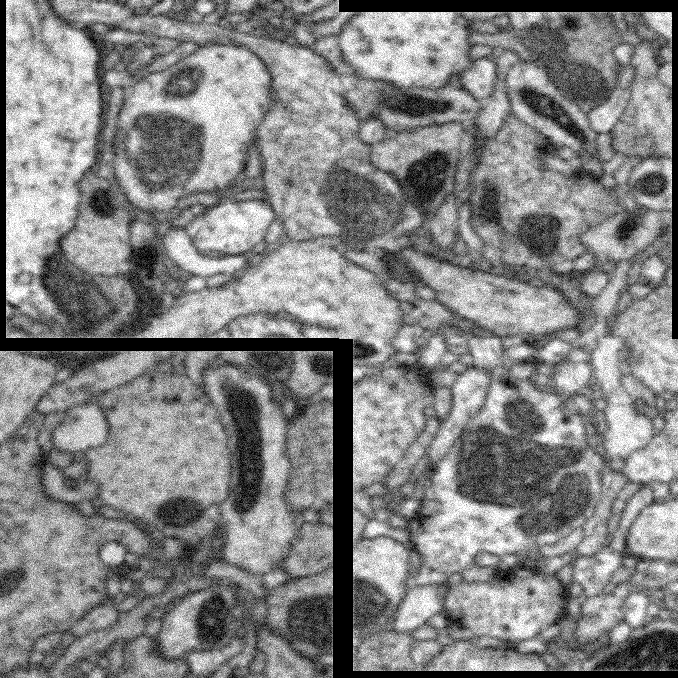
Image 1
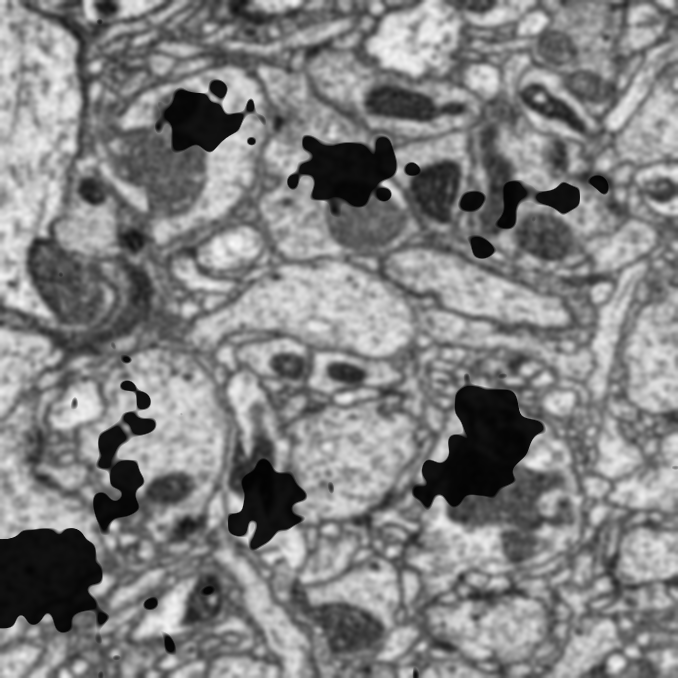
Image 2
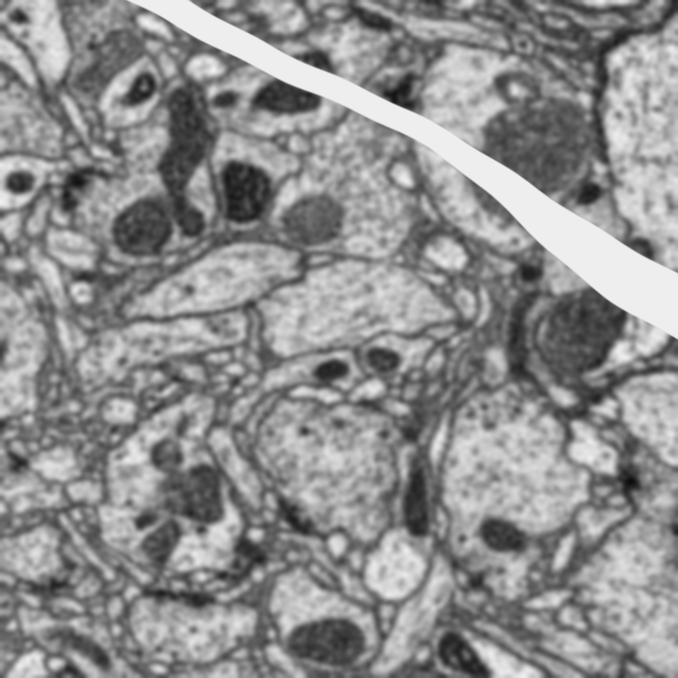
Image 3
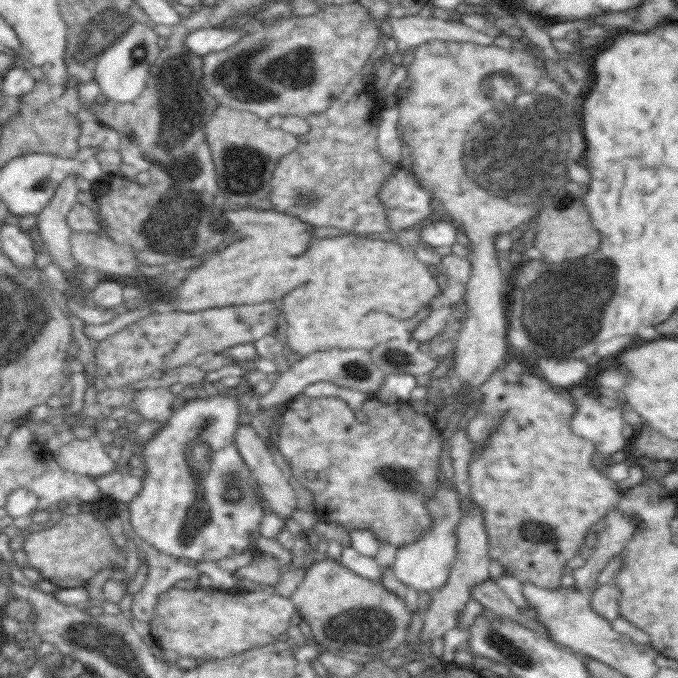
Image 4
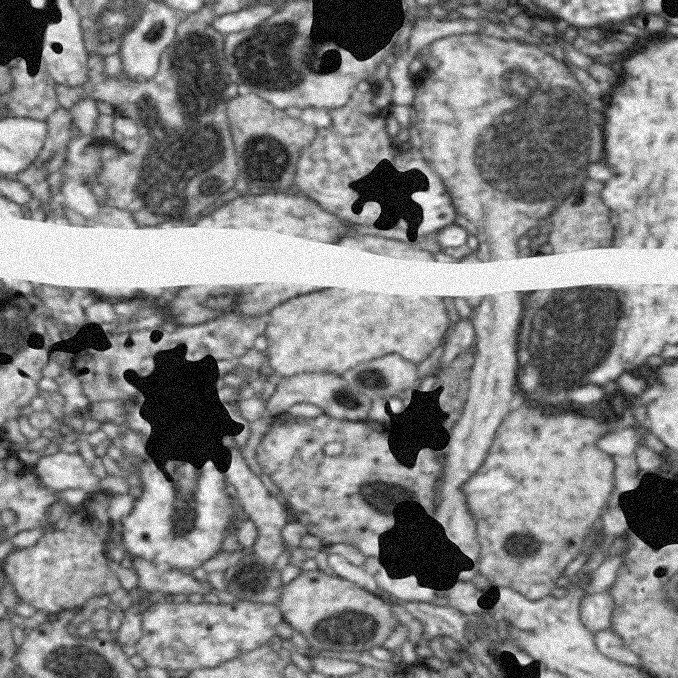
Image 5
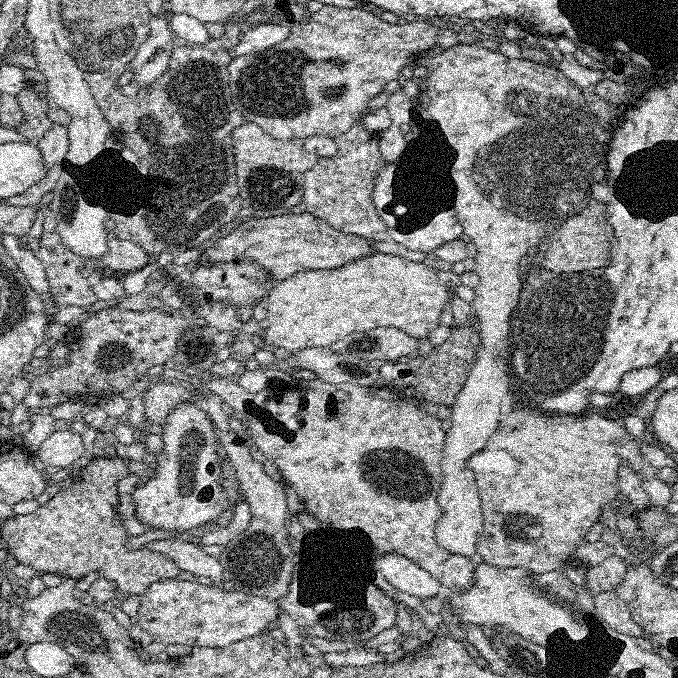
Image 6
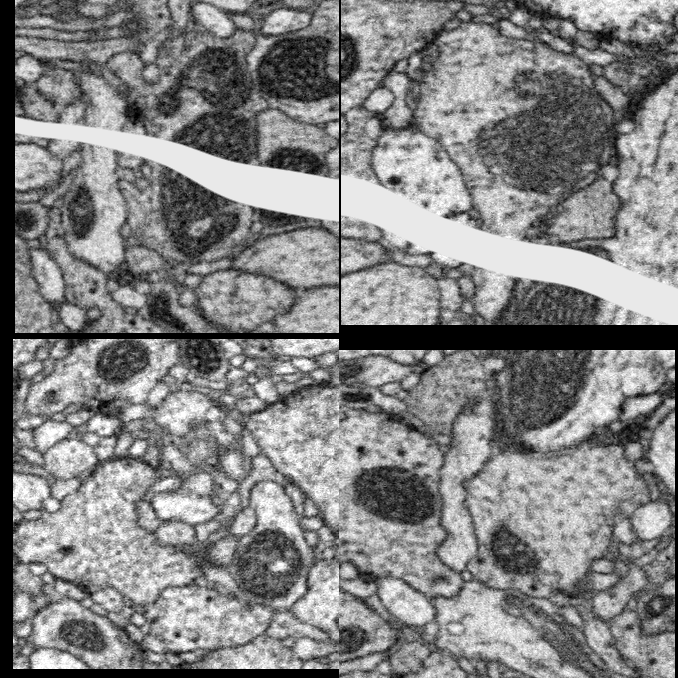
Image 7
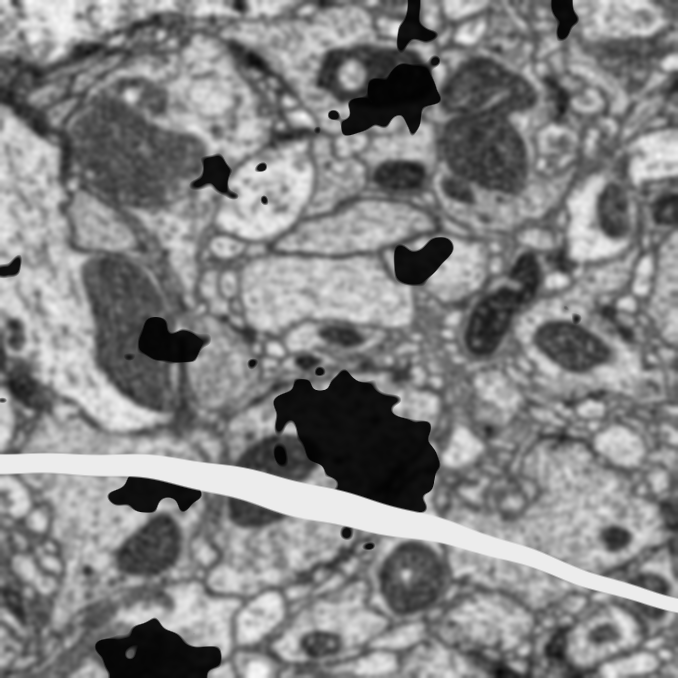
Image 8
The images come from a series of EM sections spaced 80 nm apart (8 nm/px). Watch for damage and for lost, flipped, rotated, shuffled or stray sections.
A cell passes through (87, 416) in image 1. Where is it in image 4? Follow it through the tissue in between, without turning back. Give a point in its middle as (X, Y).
(604, 426)

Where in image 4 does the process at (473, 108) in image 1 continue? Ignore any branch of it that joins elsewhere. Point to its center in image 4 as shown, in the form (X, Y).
(297, 66)

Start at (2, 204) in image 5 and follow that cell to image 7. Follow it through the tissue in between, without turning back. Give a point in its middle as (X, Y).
(48, 275)

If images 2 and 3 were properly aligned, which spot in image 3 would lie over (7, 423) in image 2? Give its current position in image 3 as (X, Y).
(652, 462)

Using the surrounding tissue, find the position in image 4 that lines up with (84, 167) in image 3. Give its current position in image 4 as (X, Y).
(105, 168)

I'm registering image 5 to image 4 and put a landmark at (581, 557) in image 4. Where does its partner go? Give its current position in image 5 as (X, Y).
(566, 569)

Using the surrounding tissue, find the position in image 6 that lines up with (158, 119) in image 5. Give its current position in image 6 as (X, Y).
(158, 146)

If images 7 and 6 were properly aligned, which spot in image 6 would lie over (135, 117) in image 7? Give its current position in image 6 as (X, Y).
(118, 132)

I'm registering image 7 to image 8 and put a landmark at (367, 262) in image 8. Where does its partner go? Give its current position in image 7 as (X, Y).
(321, 294)

